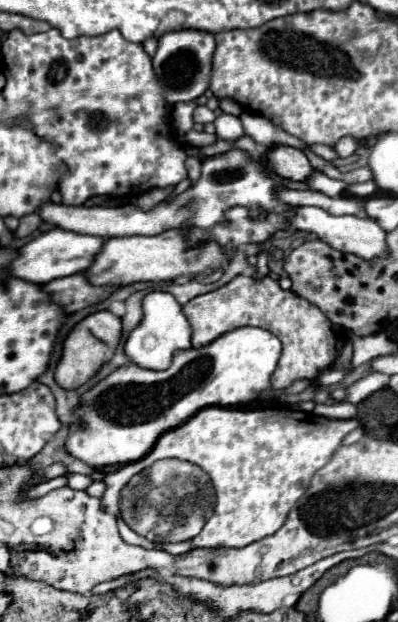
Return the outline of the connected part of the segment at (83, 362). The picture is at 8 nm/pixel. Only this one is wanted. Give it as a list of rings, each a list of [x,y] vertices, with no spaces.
[[[95,311],[95,313],[87,315],[83,321],[79,321],[69,331],[69,335],[63,341],[63,351],[61,351],[61,357],[55,367],[55,381],[63,389],[77,389],[83,383],[87,383],[89,377],[93,377],[97,373],[101,363],[111,359],[111,355],[115,353],[115,347],[119,343],[119,337],[121,337],[121,319],[119,317],[115,317],[109,311]]]

